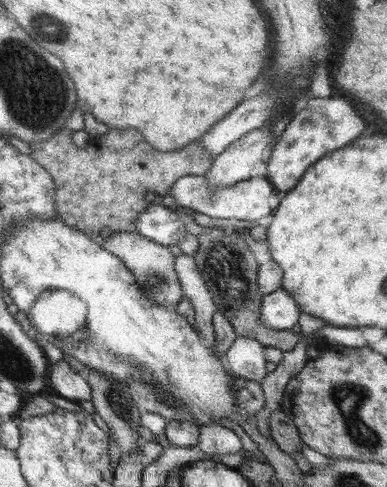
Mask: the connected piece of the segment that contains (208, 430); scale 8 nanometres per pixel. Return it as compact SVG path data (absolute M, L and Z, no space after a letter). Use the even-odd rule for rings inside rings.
M208 424L199 427L199 441L197 444L205 456L204 459L212 459L214 455L240 453L242 443L234 431L224 428L220 424Z

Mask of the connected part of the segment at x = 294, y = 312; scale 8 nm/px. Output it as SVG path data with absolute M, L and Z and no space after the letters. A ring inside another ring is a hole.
M278 288L276 292L263 295L261 300L261 319L271 329L292 329L298 324L300 318L298 303L286 292Z

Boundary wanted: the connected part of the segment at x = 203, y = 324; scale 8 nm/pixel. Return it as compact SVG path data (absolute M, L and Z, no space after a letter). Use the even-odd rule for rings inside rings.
M182 253L175 256L175 270L182 286L183 296L192 303L195 328L202 338L202 343L210 347L217 342L213 327L215 304L212 295L192 255Z

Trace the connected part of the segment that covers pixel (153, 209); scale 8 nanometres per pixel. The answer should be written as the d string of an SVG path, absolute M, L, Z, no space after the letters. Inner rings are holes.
M151 205L148 209L136 219L137 232L144 238L149 238L162 246L172 246L178 244L189 232L185 224L180 220L180 214L161 205Z

